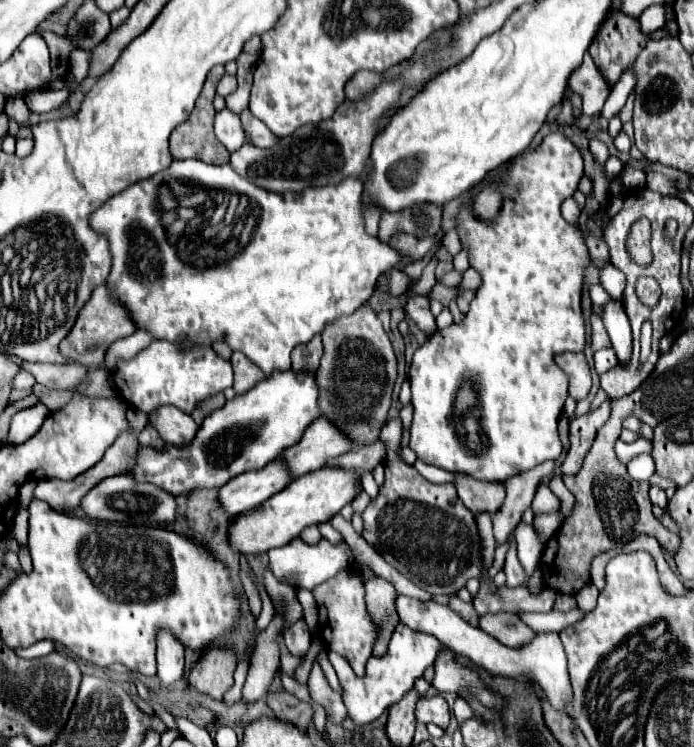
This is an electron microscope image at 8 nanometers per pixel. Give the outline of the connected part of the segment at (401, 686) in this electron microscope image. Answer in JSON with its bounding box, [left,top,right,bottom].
[328,624,440,726]

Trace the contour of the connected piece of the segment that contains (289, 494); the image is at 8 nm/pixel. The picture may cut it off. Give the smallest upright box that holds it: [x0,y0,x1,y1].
[228,468,358,554]

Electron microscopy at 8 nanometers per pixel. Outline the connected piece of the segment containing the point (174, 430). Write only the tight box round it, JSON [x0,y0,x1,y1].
[148,406,198,446]

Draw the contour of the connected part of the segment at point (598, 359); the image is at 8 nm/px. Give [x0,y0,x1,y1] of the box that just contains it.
[594,346,618,374]

